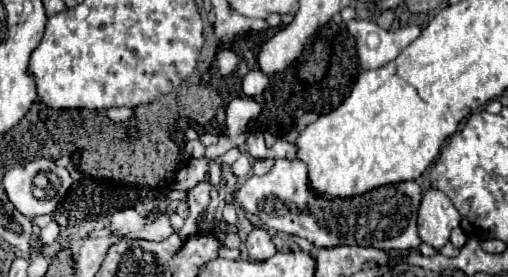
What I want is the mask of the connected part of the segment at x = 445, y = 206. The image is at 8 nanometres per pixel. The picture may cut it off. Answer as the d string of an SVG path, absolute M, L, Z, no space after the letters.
M424 192L418 210L418 236L422 238L422 242L440 250L450 240L450 232L458 228L458 224L460 214L444 192Z

